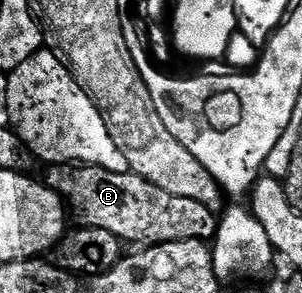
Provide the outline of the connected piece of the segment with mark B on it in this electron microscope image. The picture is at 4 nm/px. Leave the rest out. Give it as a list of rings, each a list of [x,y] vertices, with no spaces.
[[[51,165],[46,170],[47,186],[59,192],[80,224],[109,229],[124,244],[154,245],[186,239],[211,241],[219,229],[219,219],[212,208],[201,205],[201,201],[189,201],[189,197],[165,193],[165,189],[131,171],[113,173],[90,165]]]

